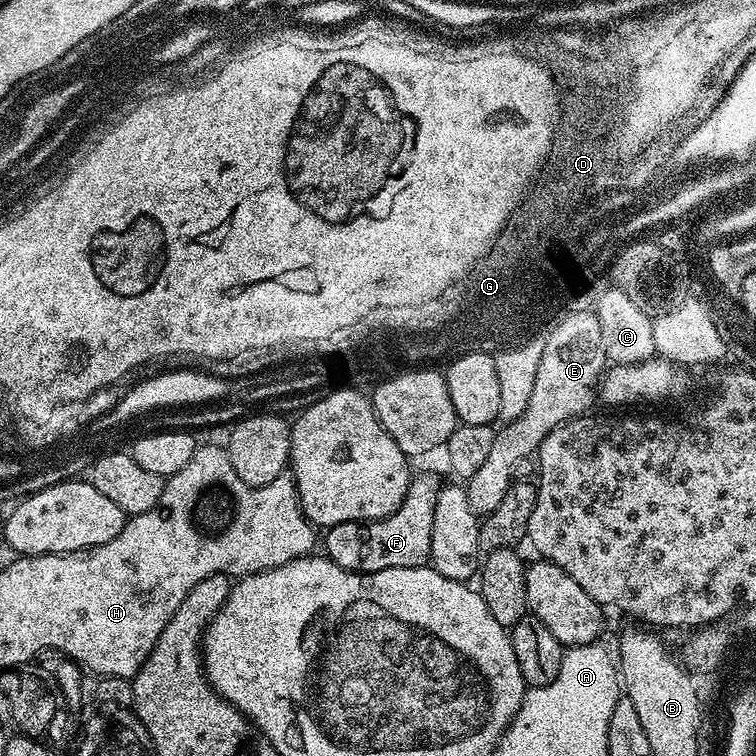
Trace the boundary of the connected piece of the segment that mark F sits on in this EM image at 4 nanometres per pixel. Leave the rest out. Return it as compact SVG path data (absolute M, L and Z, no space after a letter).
M413 475L408 481L406 498L394 514L381 520L361 523L342 522L327 529L322 548L328 559L351 572L377 572L395 568L422 568L430 561L430 534L434 530L434 504L442 480L436 476Z

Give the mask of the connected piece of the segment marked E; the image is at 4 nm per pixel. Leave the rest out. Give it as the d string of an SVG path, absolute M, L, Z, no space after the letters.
M595 311L572 312L561 316L555 335L539 345L538 374L534 374L534 390L526 410L516 420L507 421L497 431L494 446L486 462L466 482L470 506L483 518L490 515L502 502L510 483L509 469L520 460L527 460L539 449L541 442L560 424L583 416L592 403L597 403L598 389L606 371L602 350L602 330Z

